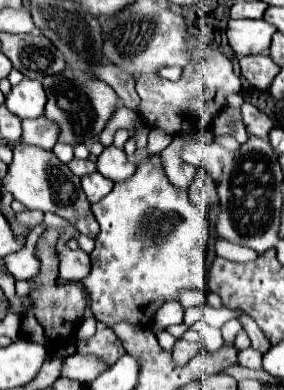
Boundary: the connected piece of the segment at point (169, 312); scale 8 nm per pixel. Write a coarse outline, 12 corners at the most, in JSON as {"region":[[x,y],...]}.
{"region":[[167,301],[155,313],[151,331],[183,323],[183,307]]}

